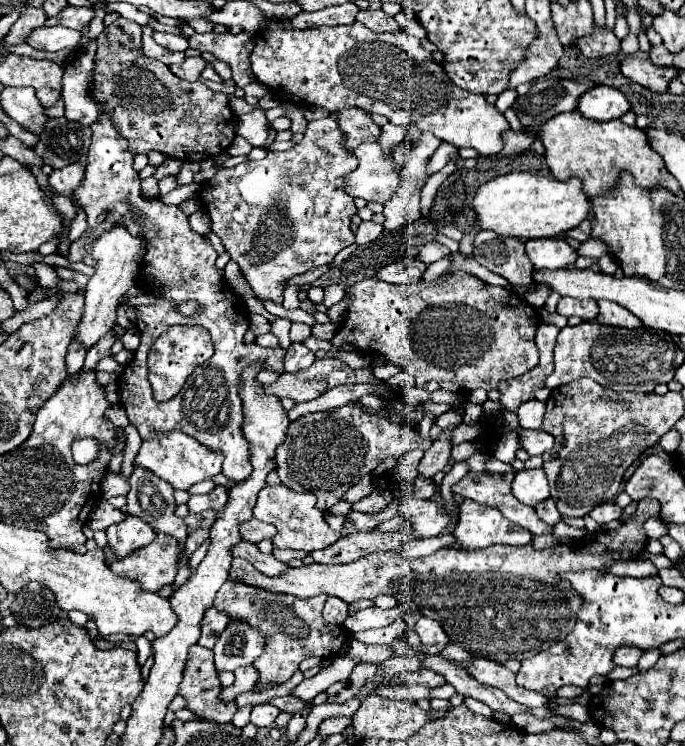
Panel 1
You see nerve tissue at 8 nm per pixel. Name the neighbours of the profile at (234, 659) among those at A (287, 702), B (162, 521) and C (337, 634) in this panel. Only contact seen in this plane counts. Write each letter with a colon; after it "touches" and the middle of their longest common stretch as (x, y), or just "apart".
A: apart
B: apart
C: touches (260, 632)

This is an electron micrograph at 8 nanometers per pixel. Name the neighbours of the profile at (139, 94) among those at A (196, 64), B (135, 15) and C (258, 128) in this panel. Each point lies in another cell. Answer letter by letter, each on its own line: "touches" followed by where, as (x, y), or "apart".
A: touches (181, 78)
B: touches (132, 20)
C: touches (237, 125)

